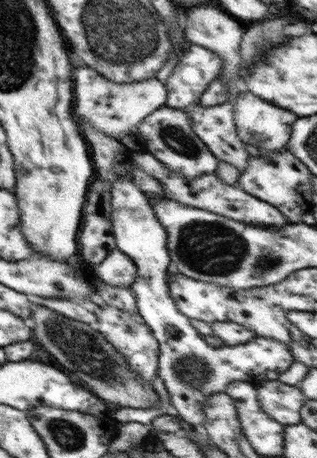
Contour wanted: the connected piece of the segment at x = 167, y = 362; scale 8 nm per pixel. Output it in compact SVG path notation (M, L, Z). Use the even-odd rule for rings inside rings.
M113 178L111 185L111 230L117 248L128 257L131 257L137 267L137 274L130 288L136 296L137 312L152 330L159 344L159 368L157 373L163 379L164 385L171 395L170 399L177 415L185 422L193 425L195 429L201 431L205 420L203 407L208 397L213 393L225 392L227 385L233 381L245 381L256 386L263 381L277 380L280 374L295 362L292 352L285 344L269 337L260 336L256 336L254 340L238 346L210 347L204 336L200 335L190 324L189 318L176 307L175 301L170 295L167 276L168 270L172 267L172 261L167 246L167 231L160 225L154 215L144 192L133 184L133 180L128 178Z

